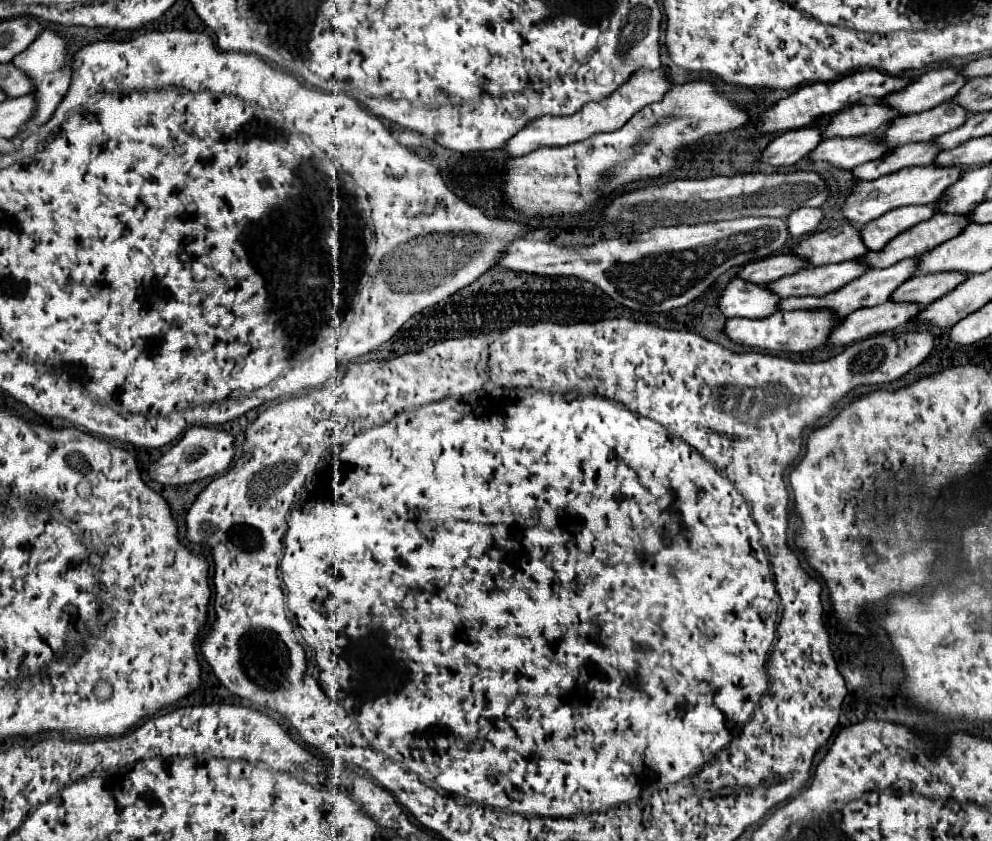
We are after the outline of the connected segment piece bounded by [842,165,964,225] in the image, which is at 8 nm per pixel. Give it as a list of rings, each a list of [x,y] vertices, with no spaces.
[[[930,165],[930,167],[910,167],[910,169],[902,169],[898,173],[890,173],[886,177],[878,177],[874,181],[862,181],[852,189],[852,195],[848,197],[846,205],[844,205],[844,217],[850,223],[868,223],[872,219],[878,219],[880,215],[884,215],[886,211],[892,211],[896,207],[904,207],[904,205],[928,205],[932,201],[936,201],[944,189],[948,189],[950,185],[954,185],[960,177],[962,177],[964,169],[962,167],[942,167],[942,165]]]

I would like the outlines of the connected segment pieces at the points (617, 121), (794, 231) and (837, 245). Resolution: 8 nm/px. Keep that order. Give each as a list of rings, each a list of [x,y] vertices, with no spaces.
[[[662,67],[660,69],[642,69],[642,73],[634,73],[634,77],[630,77],[630,81],[626,81],[626,85],[620,85],[614,93],[610,93],[610,97],[606,97],[606,101],[592,101],[590,105],[584,105],[578,113],[574,113],[570,117],[540,117],[536,121],[526,123],[506,143],[504,151],[510,153],[510,157],[520,157],[520,155],[526,155],[540,147],[562,147],[562,145],[570,145],[576,141],[584,141],[596,133],[616,131],[624,123],[628,123],[628,119],[642,107],[662,101],[662,97],[666,95],[666,91],[670,87],[672,87],[670,77]]]
[[[802,207],[796,209],[790,217],[788,217],[788,231],[792,237],[802,237],[802,235],[810,235],[816,231],[816,227],[820,225],[824,213],[820,209],[812,209],[812,207]]]
[[[848,223],[842,229],[818,231],[800,241],[792,251],[800,257],[806,257],[812,265],[842,263],[850,259],[860,259],[868,253],[860,231]]]

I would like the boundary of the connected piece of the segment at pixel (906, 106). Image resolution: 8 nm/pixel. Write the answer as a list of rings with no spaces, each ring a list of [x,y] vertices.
[[[962,67],[932,69],[922,73],[906,89],[886,95],[884,103],[898,109],[902,115],[920,113],[950,101],[950,97],[954,97],[954,93],[958,93],[964,83],[966,77],[962,77]]]

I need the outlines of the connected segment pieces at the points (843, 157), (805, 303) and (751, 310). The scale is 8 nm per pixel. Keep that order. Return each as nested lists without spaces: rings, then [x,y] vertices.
[[[874,135],[830,137],[810,153],[810,159],[830,161],[832,165],[842,169],[854,169],[862,163],[874,161],[876,157],[884,157],[886,153],[890,153],[890,149],[886,149],[886,145],[878,145],[878,141],[874,141]]]
[[[918,257],[904,259],[904,261],[900,261],[900,263],[892,265],[892,267],[886,267],[886,269],[870,269],[868,273],[864,273],[862,277],[850,281],[848,285],[838,289],[836,293],[830,293],[830,295],[824,295],[824,297],[786,297],[780,303],[780,309],[796,311],[796,309],[820,309],[820,307],[826,307],[826,309],[832,309],[838,317],[846,317],[846,315],[850,315],[852,311],[856,311],[860,307],[872,307],[872,305],[880,305],[880,303],[888,301],[890,293],[894,293],[894,289],[898,289],[898,285],[902,285],[902,281],[908,281],[914,275],[916,269],[918,269]]]
[[[732,279],[720,297],[720,311],[726,317],[746,317],[760,319],[770,317],[770,313],[778,311],[778,297],[764,285],[748,283],[742,279]]]

